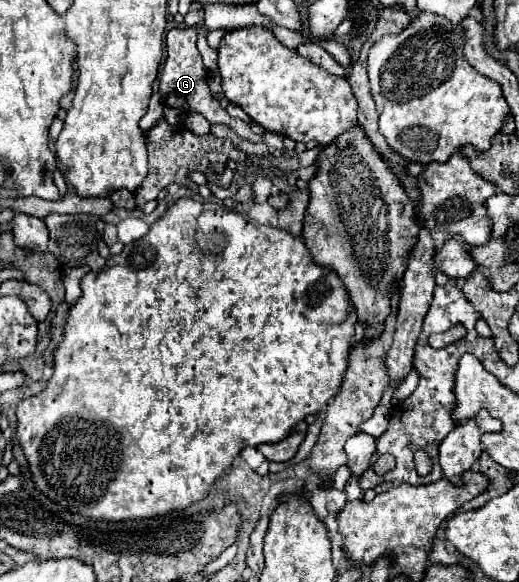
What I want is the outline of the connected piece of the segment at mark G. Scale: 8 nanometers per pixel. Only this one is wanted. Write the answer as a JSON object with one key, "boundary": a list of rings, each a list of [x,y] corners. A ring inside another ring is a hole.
{"boundary":[[[173,28],[165,36],[166,64],[164,64],[164,72],[160,78],[160,98],[166,106],[172,108],[180,108],[186,112],[198,112],[202,114],[210,124],[226,124],[230,126],[240,138],[246,138],[250,142],[262,142],[262,136],[254,134],[250,124],[240,120],[240,118],[232,118],[212,96],[210,96],[210,88],[206,82],[206,70],[200,58],[200,52],[196,48],[196,32],[193,28]]]}

